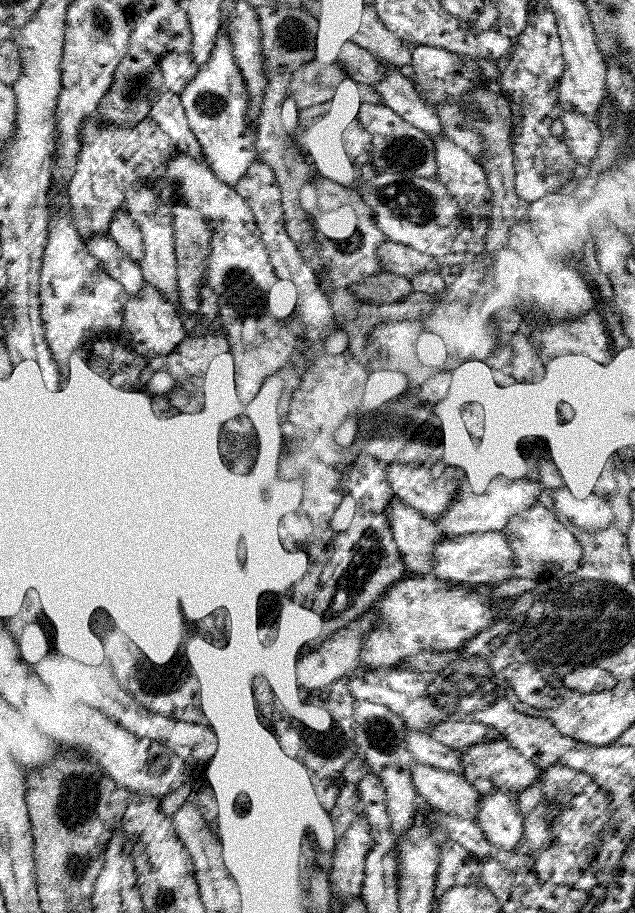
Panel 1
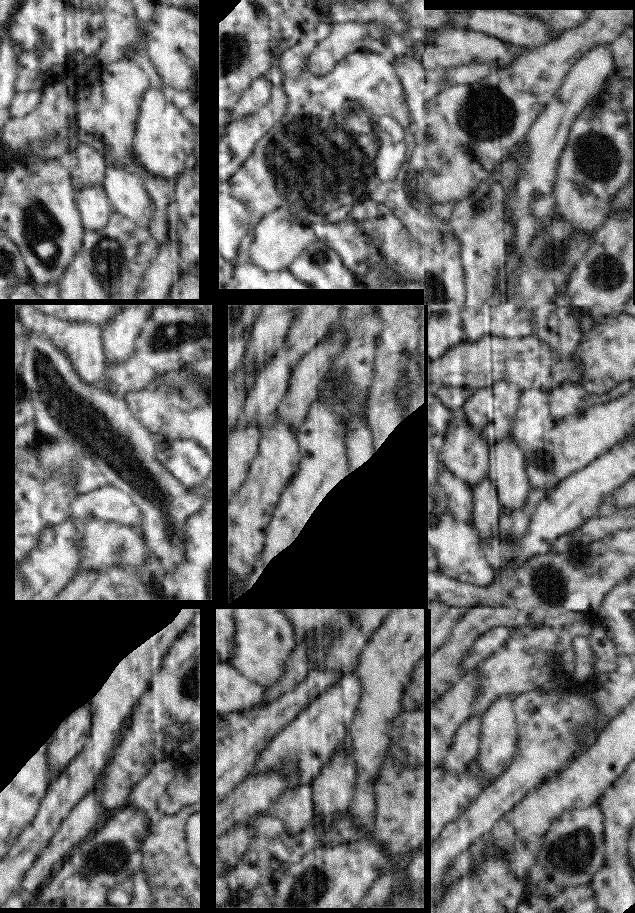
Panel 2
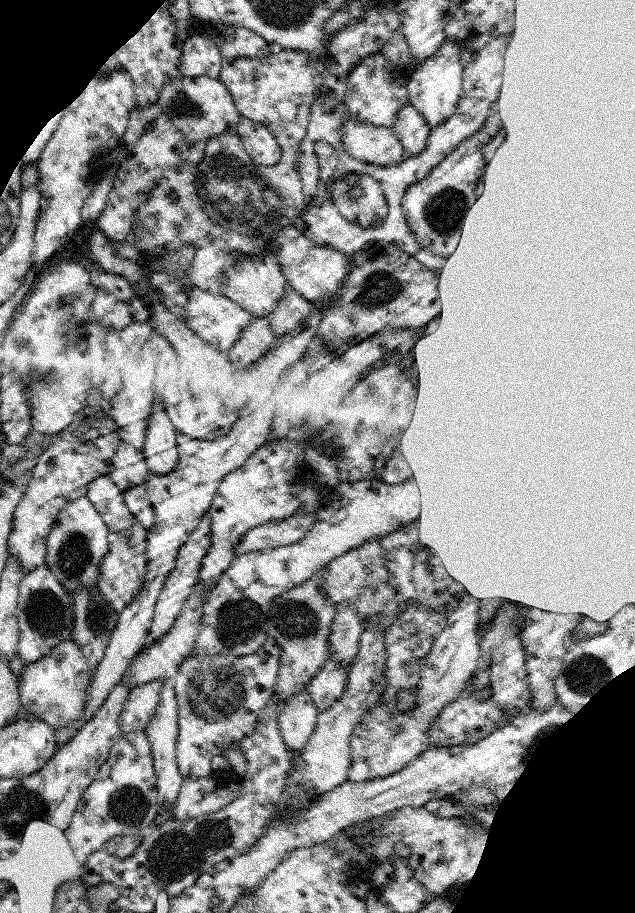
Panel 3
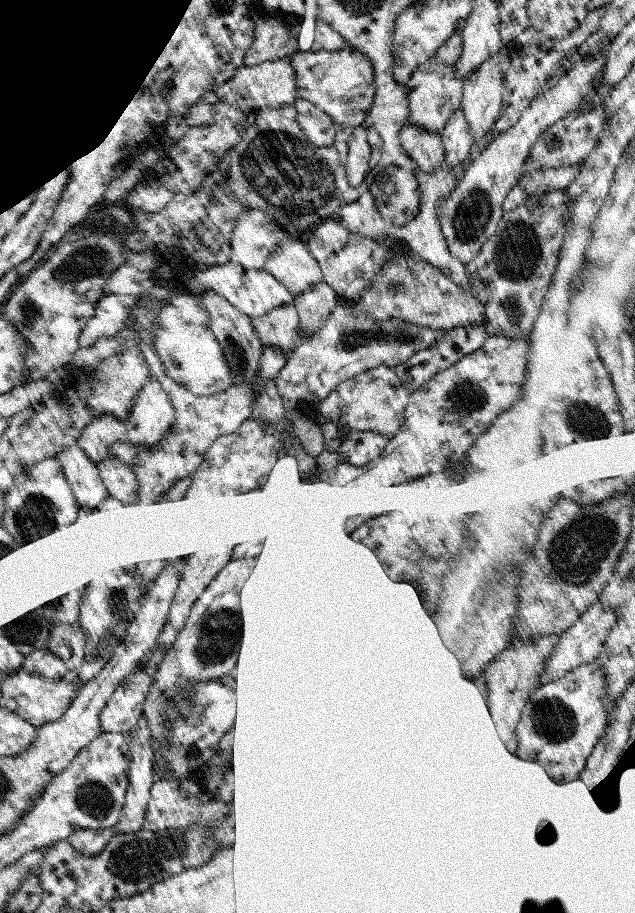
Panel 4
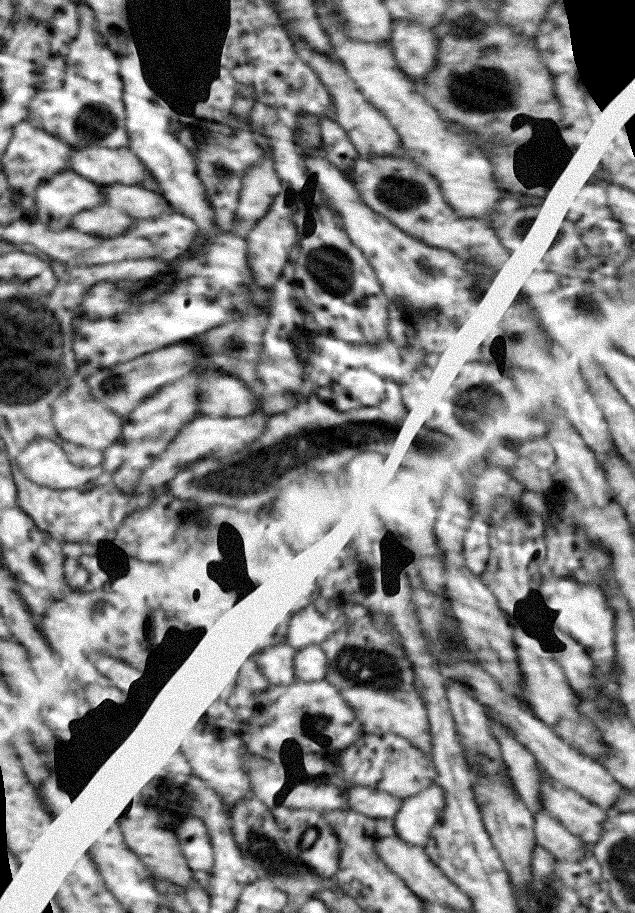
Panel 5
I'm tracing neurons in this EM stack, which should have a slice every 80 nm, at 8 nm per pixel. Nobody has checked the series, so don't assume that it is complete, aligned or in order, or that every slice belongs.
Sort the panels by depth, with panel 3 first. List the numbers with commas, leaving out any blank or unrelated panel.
3, 4, 1, 2, 5

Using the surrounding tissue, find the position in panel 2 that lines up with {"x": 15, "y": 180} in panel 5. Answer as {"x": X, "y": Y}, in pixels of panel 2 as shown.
{"x": 460, "y": 414}

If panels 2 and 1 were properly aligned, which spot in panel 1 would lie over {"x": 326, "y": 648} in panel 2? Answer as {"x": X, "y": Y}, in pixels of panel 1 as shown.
{"x": 274, "y": 188}

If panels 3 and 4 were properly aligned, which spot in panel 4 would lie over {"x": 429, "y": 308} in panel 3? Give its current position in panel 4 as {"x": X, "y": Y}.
{"x": 434, "y": 317}

